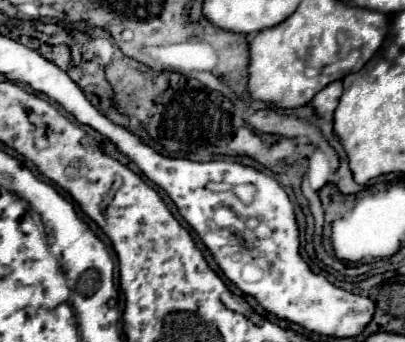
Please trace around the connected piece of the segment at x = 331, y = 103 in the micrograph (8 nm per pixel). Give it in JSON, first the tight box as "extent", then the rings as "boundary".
{"extent":[312,81,342,115],"boundary":[[[334,81],[328,87],[324,87],[314,99],[312,99],[312,107],[318,115],[326,115],[332,113],[338,105],[338,99],[342,95],[342,81]]]}

